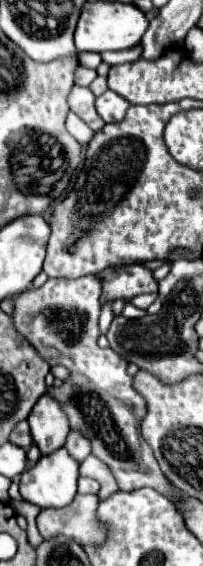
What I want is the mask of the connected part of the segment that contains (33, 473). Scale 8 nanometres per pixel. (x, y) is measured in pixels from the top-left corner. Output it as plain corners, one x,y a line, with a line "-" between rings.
57,449
51,455
41,457
31,469
23,471
19,481
19,493
23,501
37,505
39,509
49,507
65,507
73,501
77,493
77,477
79,477
79,463
67,455
65,449

